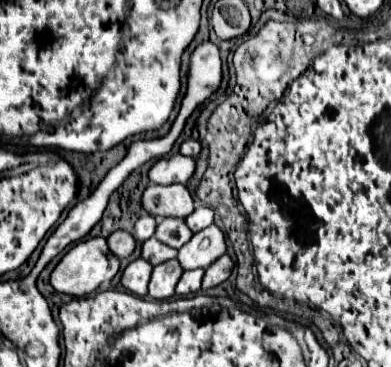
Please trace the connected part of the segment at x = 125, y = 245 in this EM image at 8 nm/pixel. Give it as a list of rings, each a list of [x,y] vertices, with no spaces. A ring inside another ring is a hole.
[[[114,231],[110,237],[108,237],[108,245],[112,249],[112,253],[118,257],[118,259],[124,259],[124,257],[130,257],[136,249],[136,239],[132,233],[128,231]]]

